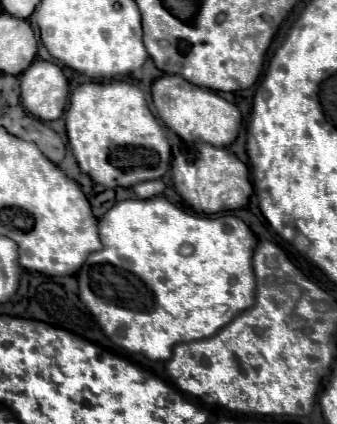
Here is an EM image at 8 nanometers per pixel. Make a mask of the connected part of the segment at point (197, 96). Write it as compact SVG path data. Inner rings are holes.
M162 75L160 79L156 79L152 85L152 99L166 127L184 141L192 141L192 143L204 141L214 147L228 147L238 137L240 119L242 119L238 107L228 103L210 89L202 89L198 85L188 83L180 75Z

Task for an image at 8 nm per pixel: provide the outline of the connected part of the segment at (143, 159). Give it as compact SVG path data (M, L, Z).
M106 81L106 83L84 83L72 93L65 110L65 127L68 144L80 169L90 175L94 183L108 189L134 187L138 181L152 181L166 175L170 167L170 145L162 133L162 126L146 105L144 93L126 81Z

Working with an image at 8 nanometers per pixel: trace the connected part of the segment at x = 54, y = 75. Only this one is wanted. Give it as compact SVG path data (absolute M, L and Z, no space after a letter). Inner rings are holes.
M36 59L22 73L22 105L42 121L54 121L64 113L68 81L62 69L50 61Z

